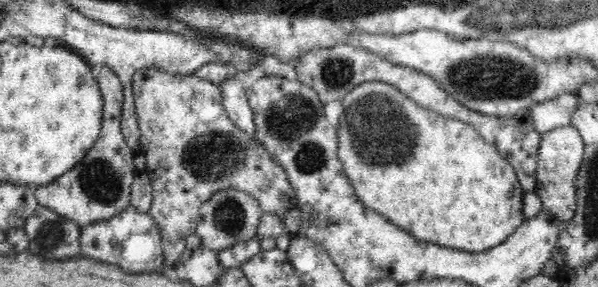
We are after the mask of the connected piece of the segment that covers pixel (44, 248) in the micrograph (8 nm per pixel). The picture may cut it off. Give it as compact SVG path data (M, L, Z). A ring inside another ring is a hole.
M39 205L36 211L28 217L24 225L26 235L30 237L30 251L34 255L46 257L46 259L66 259L80 253L81 227L70 219L61 218L61 215L50 208Z

